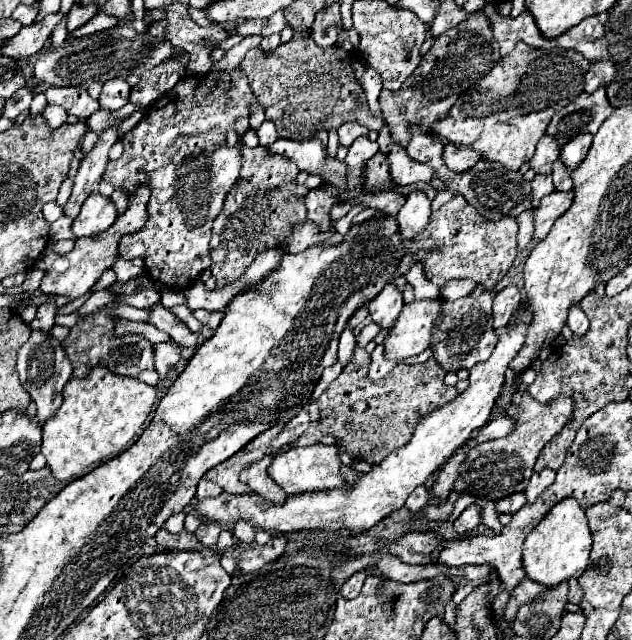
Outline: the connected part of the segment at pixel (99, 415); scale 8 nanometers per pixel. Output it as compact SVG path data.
M93 367L83 379L71 377L63 387L63 405L43 425L41 453L59 481L77 479L103 461L127 449L147 421L155 401L155 387L135 379L119 377L103 367Z

